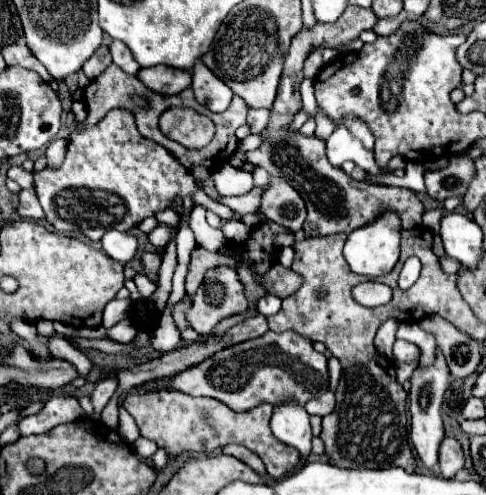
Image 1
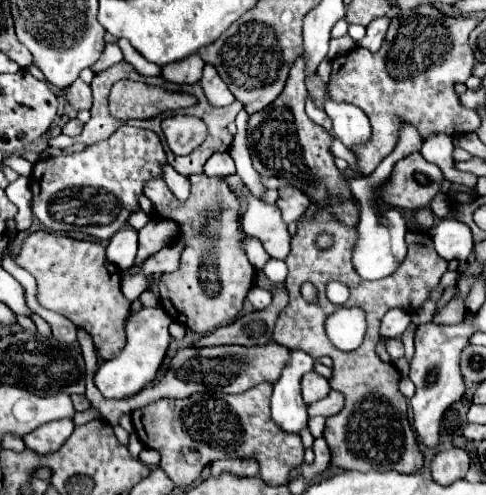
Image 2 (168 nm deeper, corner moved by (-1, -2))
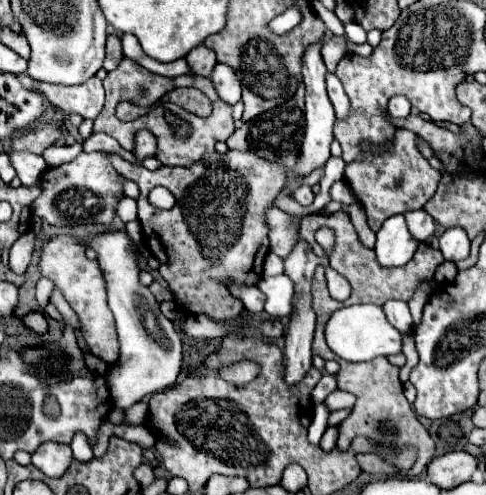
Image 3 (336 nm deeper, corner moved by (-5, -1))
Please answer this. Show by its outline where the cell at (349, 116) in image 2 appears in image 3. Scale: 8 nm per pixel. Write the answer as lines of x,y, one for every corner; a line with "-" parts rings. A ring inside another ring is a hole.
327,73
325,75
325,81
327,81
327,93
329,93
329,101
333,103
335,115
339,119
345,119
347,117
347,111
349,111
349,99
347,99
347,95
343,91
341,81
333,73

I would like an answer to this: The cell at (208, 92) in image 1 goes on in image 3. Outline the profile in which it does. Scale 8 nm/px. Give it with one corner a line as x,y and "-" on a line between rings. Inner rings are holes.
217,63
211,75
211,81
215,85
217,95
225,101
225,103
237,103
241,99
241,83
235,75
235,71
231,71
231,67
227,67
225,63

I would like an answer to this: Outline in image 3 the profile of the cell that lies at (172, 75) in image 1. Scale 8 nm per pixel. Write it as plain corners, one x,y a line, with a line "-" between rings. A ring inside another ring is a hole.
205,45
195,47
185,59
187,59
191,71
193,71
195,75
201,75
201,77
209,77
211,71
213,71
213,67
217,65
215,53
213,53
211,49
207,49

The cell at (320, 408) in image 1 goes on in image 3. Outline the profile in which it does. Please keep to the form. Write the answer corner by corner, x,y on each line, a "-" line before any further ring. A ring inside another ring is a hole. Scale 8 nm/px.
335,389
327,399
325,403
329,405
331,411
337,411
337,409
347,409
347,407
353,407
355,405
355,395
347,393
347,391
341,391
341,389

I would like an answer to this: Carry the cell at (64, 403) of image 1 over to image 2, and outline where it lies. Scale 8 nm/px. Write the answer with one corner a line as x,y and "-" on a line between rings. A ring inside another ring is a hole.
53,420
51,424
43,424
35,432
23,436
23,442
27,448
39,454
49,454
59,450
59,446
71,436
73,428
73,420

